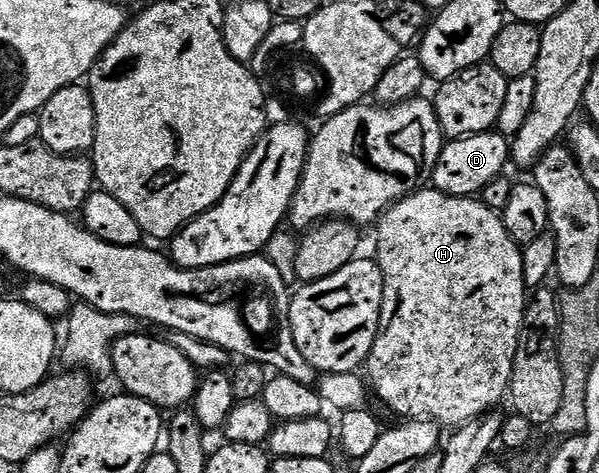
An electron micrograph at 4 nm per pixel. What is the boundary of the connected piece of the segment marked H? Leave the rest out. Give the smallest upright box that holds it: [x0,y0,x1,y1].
[365,186,529,426]

